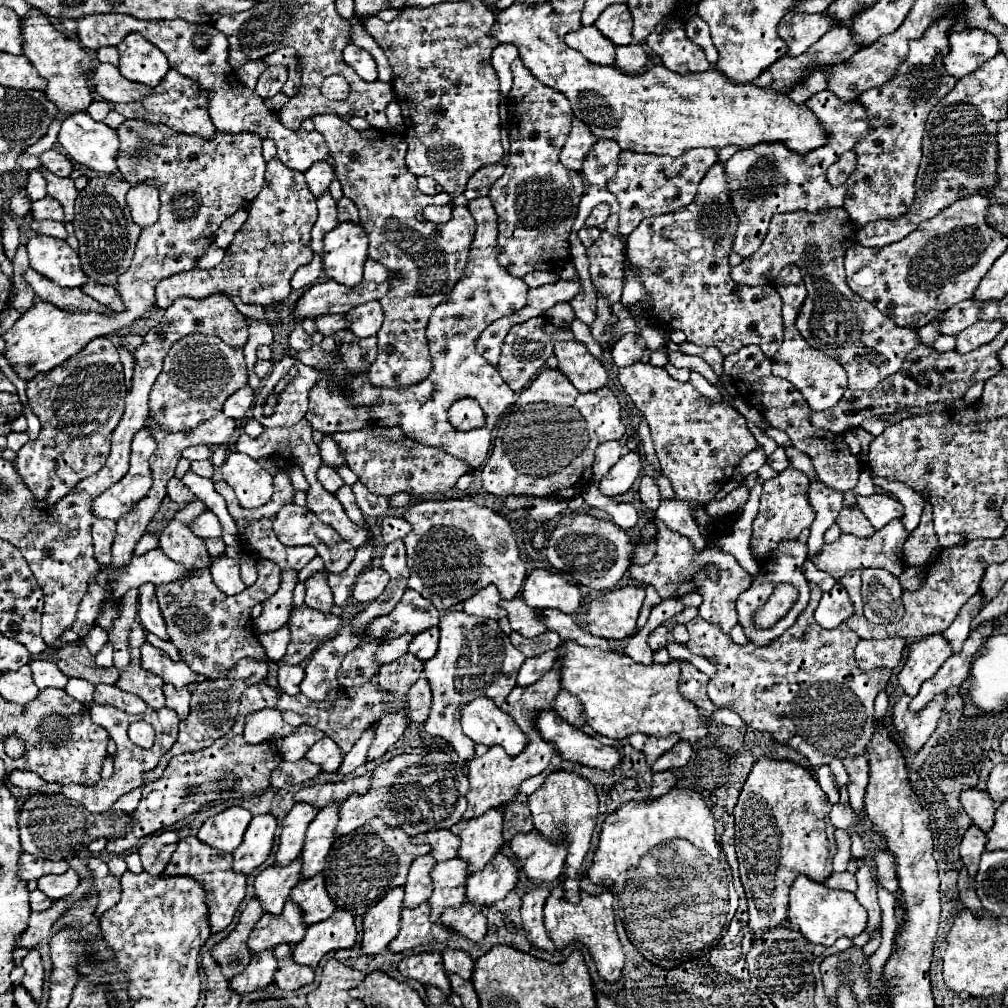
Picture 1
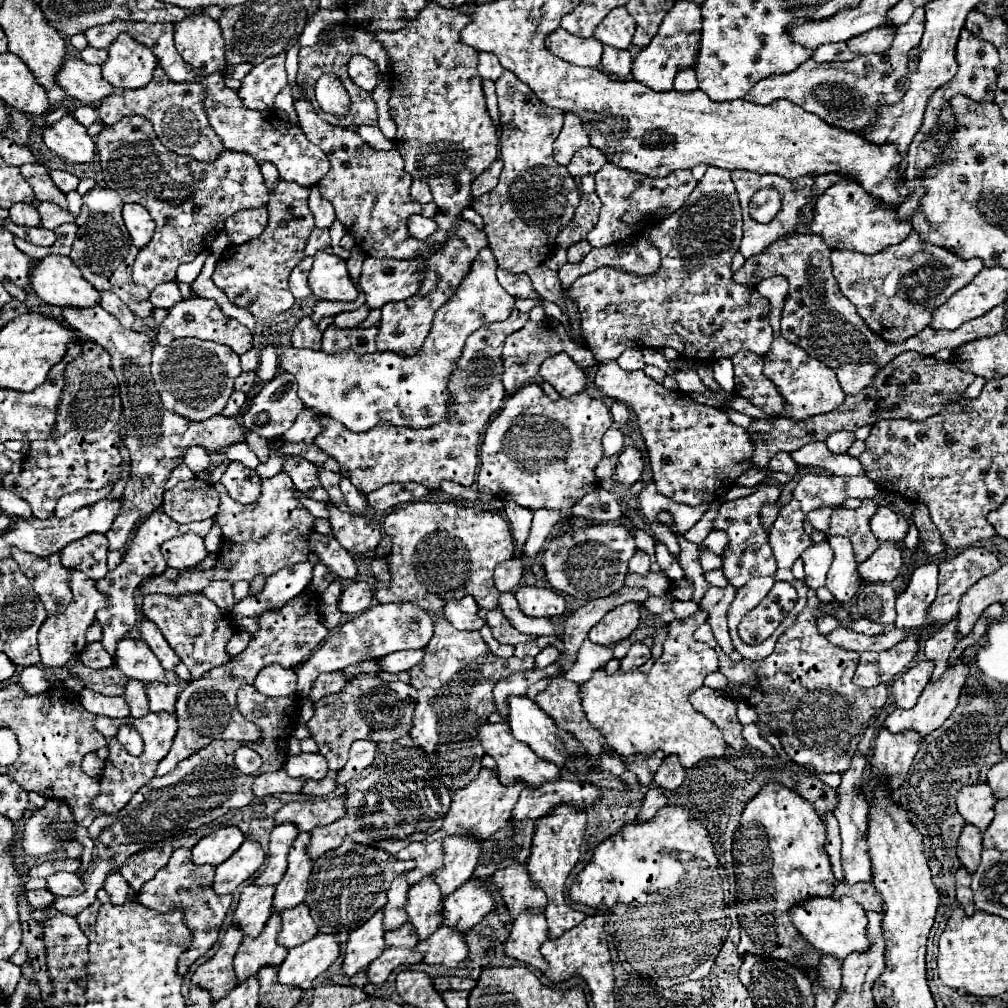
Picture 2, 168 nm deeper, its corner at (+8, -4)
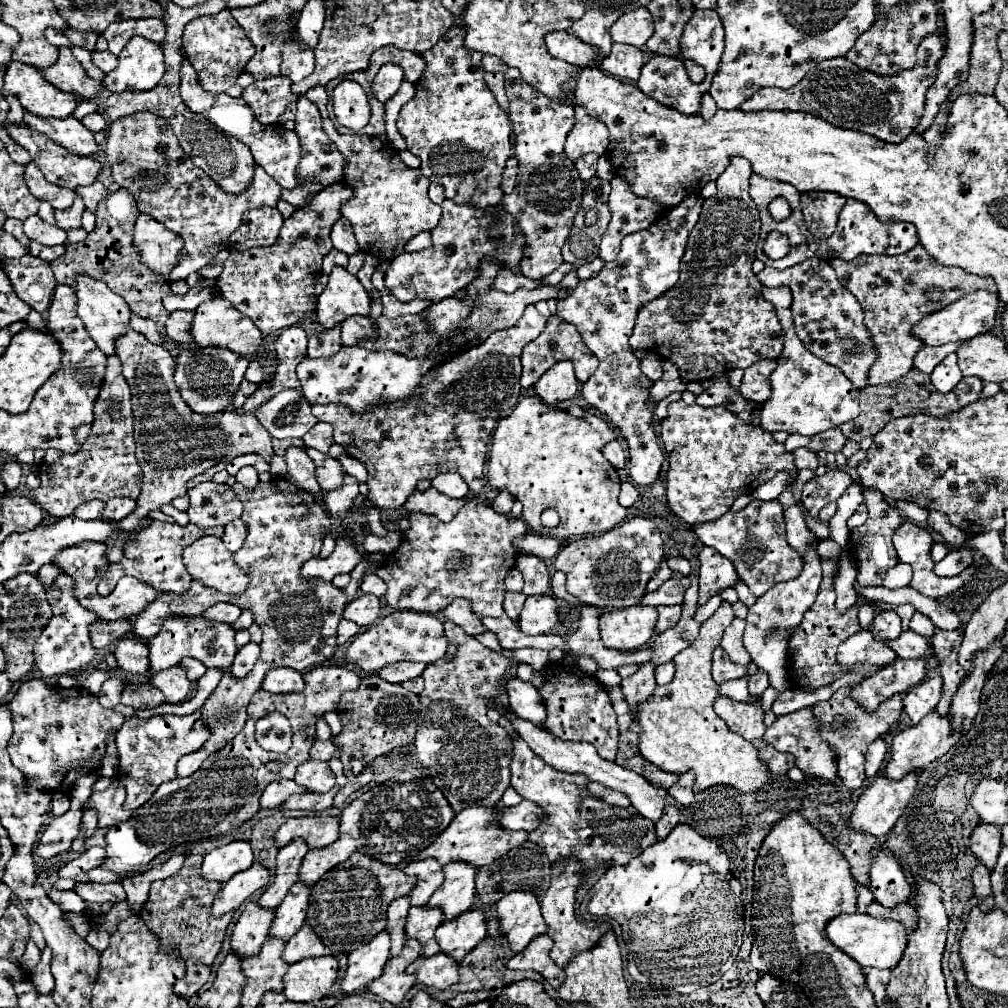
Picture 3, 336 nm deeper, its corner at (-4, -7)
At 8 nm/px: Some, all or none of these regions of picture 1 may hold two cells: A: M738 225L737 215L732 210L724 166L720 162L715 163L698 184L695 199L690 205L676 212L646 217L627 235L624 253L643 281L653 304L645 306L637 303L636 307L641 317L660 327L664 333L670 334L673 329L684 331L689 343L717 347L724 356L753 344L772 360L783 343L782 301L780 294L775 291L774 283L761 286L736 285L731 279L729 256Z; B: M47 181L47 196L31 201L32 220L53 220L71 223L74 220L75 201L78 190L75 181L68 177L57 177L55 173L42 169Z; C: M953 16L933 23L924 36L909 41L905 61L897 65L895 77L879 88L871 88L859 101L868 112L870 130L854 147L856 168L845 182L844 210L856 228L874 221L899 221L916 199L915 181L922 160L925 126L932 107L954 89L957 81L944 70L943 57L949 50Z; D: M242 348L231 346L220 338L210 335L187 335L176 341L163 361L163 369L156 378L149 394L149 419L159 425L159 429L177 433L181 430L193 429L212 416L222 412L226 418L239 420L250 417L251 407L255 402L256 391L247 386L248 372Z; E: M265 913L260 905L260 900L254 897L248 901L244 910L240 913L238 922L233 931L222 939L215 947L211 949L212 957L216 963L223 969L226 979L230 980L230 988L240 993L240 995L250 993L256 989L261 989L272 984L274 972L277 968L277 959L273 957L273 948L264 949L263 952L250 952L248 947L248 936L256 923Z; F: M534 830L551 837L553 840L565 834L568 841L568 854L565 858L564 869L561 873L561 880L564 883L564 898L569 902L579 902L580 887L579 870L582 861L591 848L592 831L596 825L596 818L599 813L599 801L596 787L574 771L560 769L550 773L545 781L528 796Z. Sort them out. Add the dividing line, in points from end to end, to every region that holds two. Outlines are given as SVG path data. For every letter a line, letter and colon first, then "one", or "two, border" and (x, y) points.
A: one
B: two, border (47, 196), (53, 197), (62, 207), (64, 221)
C: one
D: two, border (246, 386), (238, 388), (223, 403), (222, 411)
E: two, border (253, 953), (243, 970), (230, 980)
F: one

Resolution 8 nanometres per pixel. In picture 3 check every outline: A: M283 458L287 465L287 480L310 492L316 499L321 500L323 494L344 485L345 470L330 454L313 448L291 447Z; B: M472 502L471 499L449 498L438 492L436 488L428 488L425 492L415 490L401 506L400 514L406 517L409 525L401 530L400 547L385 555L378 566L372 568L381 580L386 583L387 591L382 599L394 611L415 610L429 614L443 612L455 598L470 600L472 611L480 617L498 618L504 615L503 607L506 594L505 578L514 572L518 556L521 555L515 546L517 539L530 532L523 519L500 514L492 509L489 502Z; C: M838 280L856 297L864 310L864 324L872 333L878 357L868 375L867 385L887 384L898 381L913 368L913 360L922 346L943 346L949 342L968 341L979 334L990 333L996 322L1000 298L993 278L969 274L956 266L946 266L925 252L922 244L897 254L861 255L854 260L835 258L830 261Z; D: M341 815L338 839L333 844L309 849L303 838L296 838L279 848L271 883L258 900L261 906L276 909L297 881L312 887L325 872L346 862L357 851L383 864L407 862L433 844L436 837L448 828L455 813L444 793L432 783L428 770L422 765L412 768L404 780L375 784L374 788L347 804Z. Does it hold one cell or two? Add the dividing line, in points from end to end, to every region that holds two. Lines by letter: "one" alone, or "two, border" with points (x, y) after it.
A: two, border (305, 448), (305, 452), (314, 464), (315, 476), (319, 486), (325, 492)
B: two, border (468, 499), (447, 521), (442, 521), (430, 513), (419, 511), (408, 512), (404, 516)
C: two, border (996, 292), (987, 289), (977, 289), (926, 315), (912, 329), (925, 344)
D: two, border (309, 849), (303, 856), (298, 870), (299, 880)

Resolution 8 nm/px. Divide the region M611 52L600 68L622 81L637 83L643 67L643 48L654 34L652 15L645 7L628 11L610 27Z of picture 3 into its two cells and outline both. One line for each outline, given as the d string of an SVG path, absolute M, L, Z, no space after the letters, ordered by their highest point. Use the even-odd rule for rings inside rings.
M645 7L628 11L614 22L609 33L613 43L629 44L643 49L654 34L652 15Z
M613 43L608 56L601 59L600 68L622 81L637 83L643 63L642 49L629 44Z

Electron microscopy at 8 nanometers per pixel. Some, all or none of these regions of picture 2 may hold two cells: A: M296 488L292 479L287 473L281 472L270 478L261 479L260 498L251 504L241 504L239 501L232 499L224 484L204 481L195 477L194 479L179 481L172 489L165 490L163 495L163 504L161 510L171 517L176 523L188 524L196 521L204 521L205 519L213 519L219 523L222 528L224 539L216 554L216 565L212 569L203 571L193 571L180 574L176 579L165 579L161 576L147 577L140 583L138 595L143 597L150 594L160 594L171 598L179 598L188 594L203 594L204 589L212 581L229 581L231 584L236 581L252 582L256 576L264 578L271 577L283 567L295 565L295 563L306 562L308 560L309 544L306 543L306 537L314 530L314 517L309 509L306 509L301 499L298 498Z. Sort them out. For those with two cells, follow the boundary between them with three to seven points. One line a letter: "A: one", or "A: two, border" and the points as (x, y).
A: two, border (214, 485), (215, 490), (219, 494), (219, 505), (215, 519)

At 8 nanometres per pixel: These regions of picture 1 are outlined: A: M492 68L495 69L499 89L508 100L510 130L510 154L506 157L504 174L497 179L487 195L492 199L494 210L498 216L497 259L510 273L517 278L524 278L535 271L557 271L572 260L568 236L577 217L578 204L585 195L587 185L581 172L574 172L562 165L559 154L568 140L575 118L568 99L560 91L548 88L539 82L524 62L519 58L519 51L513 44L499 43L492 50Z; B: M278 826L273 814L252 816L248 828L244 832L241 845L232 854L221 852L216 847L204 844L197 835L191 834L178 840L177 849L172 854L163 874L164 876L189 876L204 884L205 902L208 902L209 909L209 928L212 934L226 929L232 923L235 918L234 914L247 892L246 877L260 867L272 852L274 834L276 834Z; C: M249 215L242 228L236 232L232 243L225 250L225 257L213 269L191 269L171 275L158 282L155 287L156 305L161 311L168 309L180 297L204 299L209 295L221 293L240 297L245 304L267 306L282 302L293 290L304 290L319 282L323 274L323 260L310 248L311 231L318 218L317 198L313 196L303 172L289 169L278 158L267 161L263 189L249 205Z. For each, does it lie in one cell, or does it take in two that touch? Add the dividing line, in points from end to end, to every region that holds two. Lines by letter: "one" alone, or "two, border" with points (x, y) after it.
A: two, border (518, 58), (510, 64), (512, 83), (508, 96)
B: two, border (232, 854), (231, 866), (237, 872), (247, 875)
C: two, border (315, 254), (310, 261), (300, 266), (293, 273), (290, 279), (290, 288), (292, 290)

